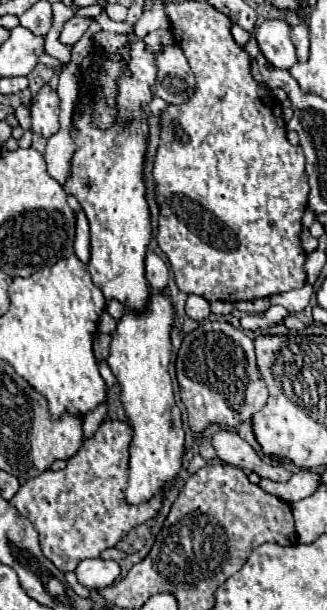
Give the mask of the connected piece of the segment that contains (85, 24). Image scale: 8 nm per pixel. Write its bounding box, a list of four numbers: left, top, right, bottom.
[60,17,92,45]

